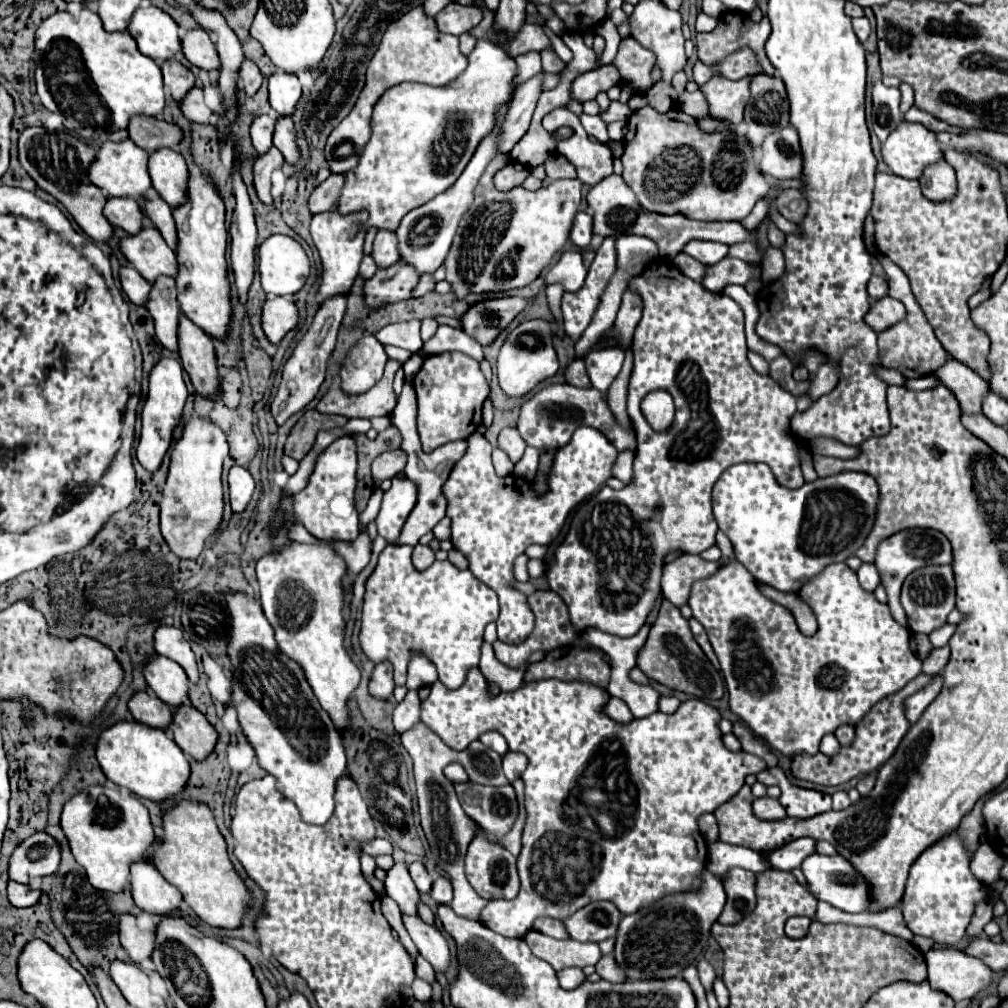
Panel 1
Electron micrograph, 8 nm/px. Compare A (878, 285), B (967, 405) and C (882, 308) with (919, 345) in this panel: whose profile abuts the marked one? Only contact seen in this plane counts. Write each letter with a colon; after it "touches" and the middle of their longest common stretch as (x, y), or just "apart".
A: touches (887, 285)
B: touches (940, 365)
C: touches (901, 318)

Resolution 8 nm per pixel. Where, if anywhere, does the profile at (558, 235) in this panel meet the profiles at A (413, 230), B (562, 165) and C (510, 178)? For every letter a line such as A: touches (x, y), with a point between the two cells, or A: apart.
A: touches (463, 214)
B: touches (564, 179)
C: touches (505, 190)

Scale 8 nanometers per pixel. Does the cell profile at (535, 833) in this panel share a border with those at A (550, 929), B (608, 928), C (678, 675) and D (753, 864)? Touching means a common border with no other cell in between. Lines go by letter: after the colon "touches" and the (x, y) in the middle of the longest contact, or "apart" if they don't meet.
A: touches (545, 916)
B: touches (594, 901)
C: touches (697, 698)
D: touches (707, 857)

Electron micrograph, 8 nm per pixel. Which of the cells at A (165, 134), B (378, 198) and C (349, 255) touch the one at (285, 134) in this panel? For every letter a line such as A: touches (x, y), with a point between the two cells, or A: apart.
A: apart
B: apart
C: apart

